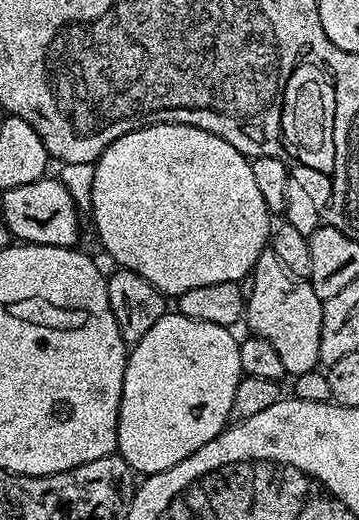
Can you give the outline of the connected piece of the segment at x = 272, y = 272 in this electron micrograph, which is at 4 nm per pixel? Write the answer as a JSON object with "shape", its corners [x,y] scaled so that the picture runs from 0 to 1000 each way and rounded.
{"shape":[[[749,475],[716,498],[696,529],[708,535],[708,562],[682,579],[682,625],[713,648],[738,652],[772,673],[794,719],[813,727],[889,702],[894,675],[894,606],[900,581],[872,560],[864,538],[822,533],[772,498]]]}

